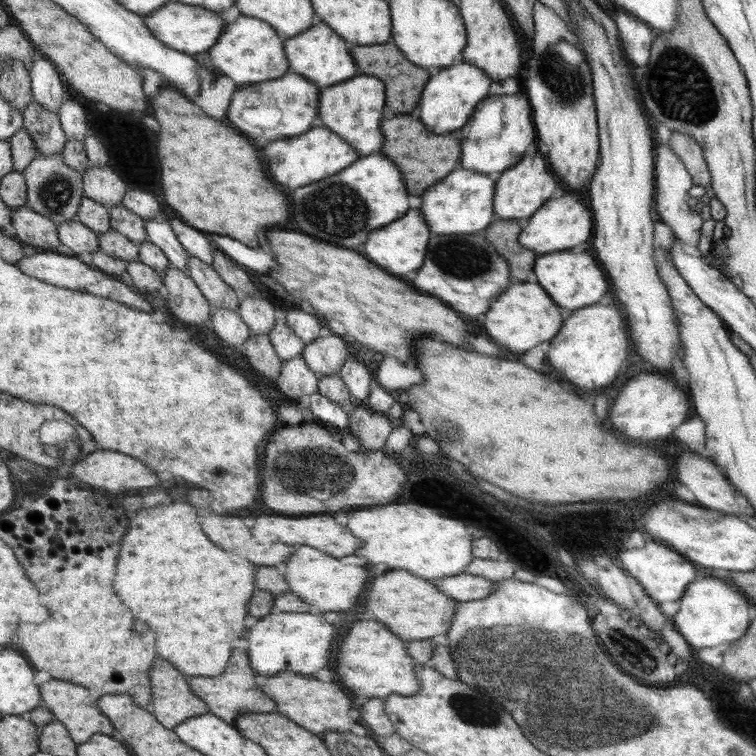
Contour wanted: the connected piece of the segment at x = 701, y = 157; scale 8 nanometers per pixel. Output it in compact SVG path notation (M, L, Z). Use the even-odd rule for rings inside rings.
M673 131L669 147L685 164L693 184L709 188L712 183L712 174L709 172L708 162L705 160L704 149L701 145L690 135Z

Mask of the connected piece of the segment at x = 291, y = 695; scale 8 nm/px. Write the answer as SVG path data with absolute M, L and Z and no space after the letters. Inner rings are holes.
M282 672L266 677L259 686L266 696L271 696L275 702L275 712L293 720L302 728L310 732L322 734L328 731L348 731L352 726L352 718L348 710L352 708L350 696L344 692L343 686L336 680L320 682L320 680L306 680L304 675L294 672Z

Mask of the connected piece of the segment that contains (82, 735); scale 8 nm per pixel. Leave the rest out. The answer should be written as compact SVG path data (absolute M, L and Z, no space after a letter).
M51 679L40 686L42 704L52 713L54 721L61 722L69 729L69 735L77 744L89 741L94 735L108 735L119 738L114 728L101 709L84 704L74 704L64 694L66 680Z

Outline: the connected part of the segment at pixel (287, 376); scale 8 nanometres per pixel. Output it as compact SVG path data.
M299 356L292 360L283 361L280 374L276 381L276 388L288 398L288 400L298 401L304 394L314 394L320 376L308 368L306 361Z

